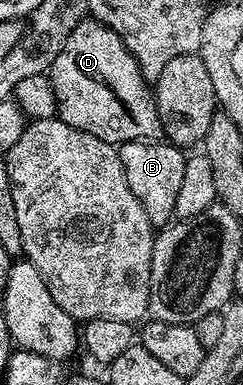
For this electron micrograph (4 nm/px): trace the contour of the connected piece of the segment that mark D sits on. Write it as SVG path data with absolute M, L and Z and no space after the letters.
M87 16L80 24L76 24L76 28L72 28L72 36L68 36L64 48L60 48L60 56L56 56L56 60L51 64L48 77L52 92L56 96L56 116L64 124L115 144L154 140L159 137L162 121L154 103L151 83L140 72L140 64L136 64L124 40L116 36L112 28L100 24L95 18Z

